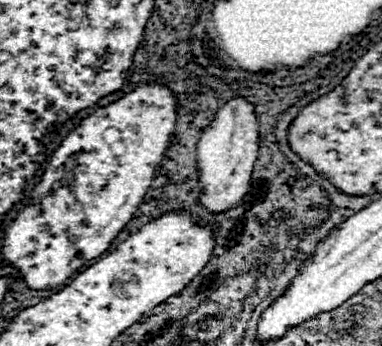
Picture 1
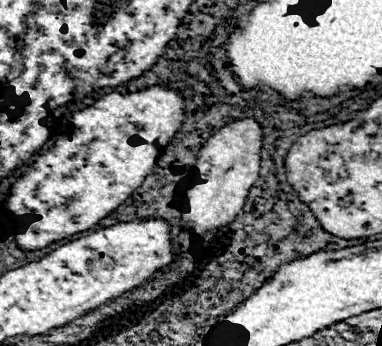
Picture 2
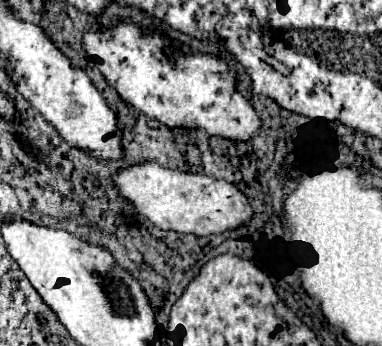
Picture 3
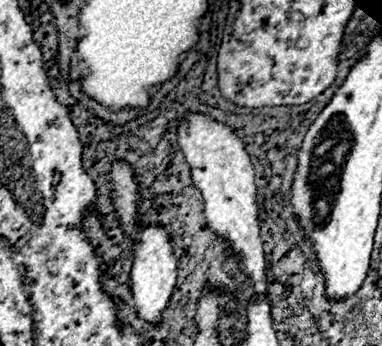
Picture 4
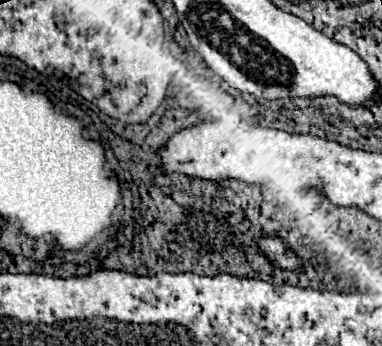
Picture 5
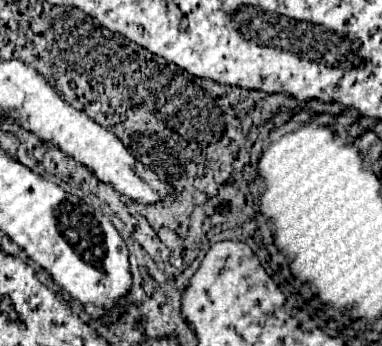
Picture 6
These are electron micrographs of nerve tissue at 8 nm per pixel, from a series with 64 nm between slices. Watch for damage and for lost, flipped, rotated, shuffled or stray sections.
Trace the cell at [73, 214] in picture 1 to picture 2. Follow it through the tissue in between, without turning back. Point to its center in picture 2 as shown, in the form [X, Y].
[109, 150]

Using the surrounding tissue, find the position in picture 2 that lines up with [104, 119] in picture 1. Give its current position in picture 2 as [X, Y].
[119, 101]

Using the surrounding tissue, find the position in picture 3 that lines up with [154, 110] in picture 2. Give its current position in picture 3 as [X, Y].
[242, 120]

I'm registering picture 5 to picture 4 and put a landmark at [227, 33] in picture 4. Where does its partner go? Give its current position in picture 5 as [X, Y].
[83, 90]

